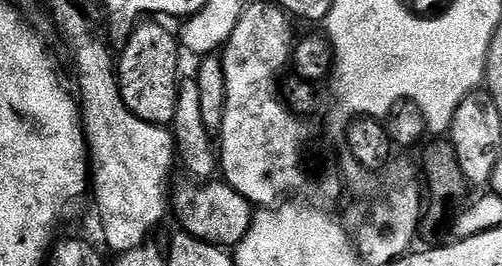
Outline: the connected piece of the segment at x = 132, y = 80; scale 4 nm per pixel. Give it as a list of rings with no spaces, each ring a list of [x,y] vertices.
[[[136,23],[123,49],[117,52],[119,93],[125,106],[137,118],[150,124],[167,126],[175,118],[180,91],[179,64],[175,61],[175,40],[167,28],[159,24]]]

